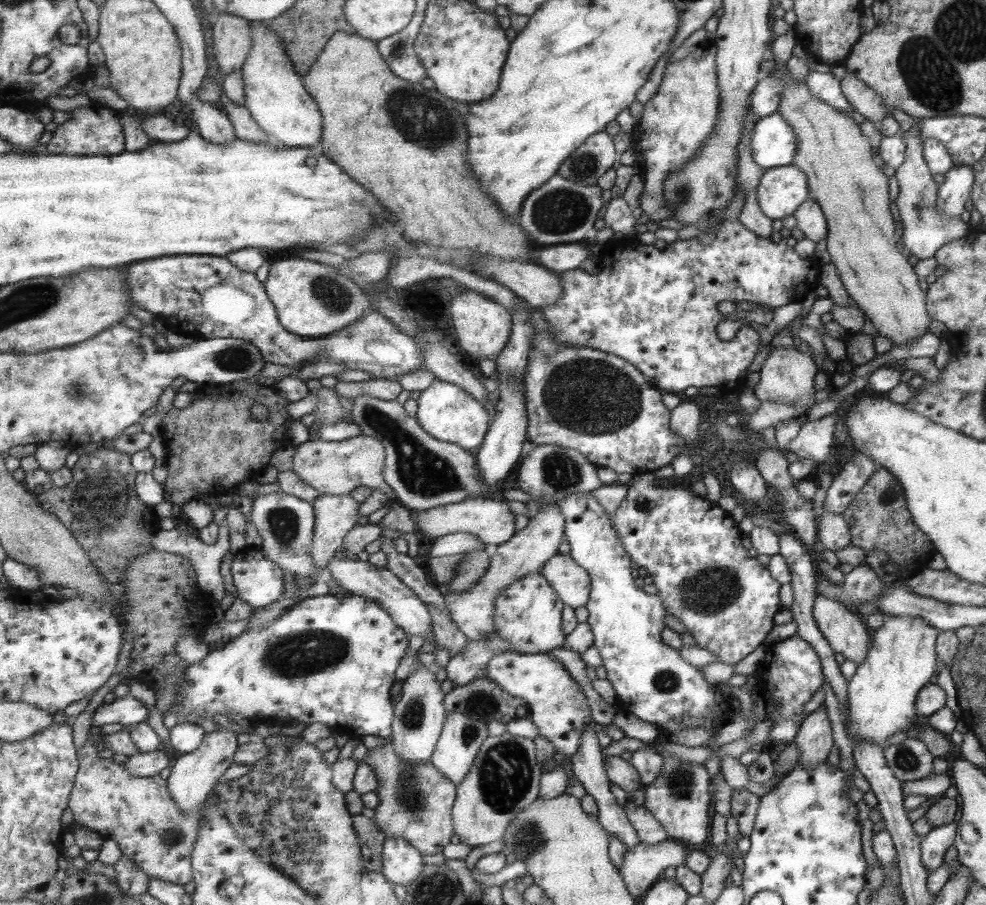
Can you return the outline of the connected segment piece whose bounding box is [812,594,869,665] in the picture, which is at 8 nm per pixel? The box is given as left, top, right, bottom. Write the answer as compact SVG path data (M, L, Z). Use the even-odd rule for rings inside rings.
M817 594L812 606L812 617L817 629L833 653L861 665L867 658L869 634L857 616L849 614L840 602Z

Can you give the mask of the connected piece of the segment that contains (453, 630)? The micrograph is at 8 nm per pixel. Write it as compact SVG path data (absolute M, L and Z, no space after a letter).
M429 603L425 604L425 608L430 618L431 633L433 633L437 649L446 649L451 657L455 656L455 653L461 652L467 644L465 635L459 632L453 621L444 612Z

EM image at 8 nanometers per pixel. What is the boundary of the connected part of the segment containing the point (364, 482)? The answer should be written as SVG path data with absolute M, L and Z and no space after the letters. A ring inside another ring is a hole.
M361 434L353 439L341 442L325 442L325 440L306 441L297 446L293 470L316 488L320 494L335 496L348 495L359 486L377 488L387 498L392 492L382 479L384 467L384 450L377 438Z

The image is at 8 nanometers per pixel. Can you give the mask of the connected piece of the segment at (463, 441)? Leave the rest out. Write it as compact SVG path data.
M435 379L416 400L417 411L414 415L419 426L440 442L455 444L468 452L481 446L481 440L487 432L486 408L477 402L469 393L461 390L456 384Z

